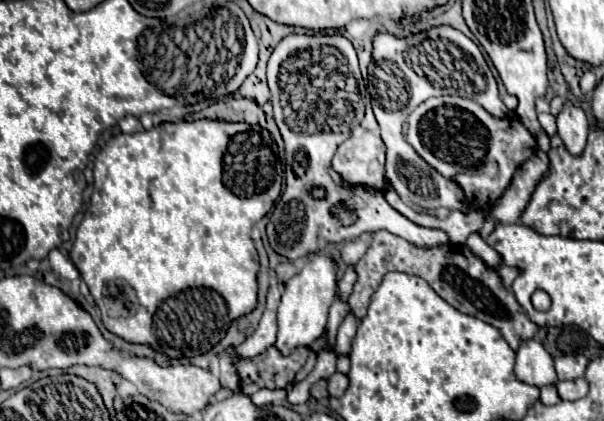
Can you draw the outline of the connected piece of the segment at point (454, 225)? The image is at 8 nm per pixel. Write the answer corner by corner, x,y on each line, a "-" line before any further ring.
392,186
384,190
384,196
392,208
396,208
400,214
408,216
412,222
448,232
452,244
464,244
472,232
480,232
486,222
486,216
488,216
486,212
478,212
478,210
468,210
468,212
452,210
446,218
438,218
438,216
424,214
424,212
420,214
414,208
410,208
408,204
404,204

